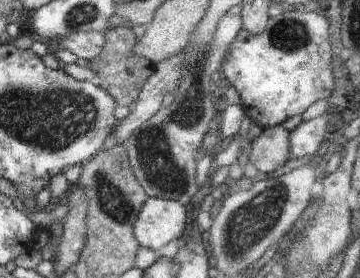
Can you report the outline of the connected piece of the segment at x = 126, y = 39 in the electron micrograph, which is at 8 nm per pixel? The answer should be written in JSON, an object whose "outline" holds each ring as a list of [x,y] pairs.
{"outline":[[[130,27],[108,29],[105,33],[105,44],[101,54],[96,59],[88,61],[88,68],[97,74],[96,81],[99,86],[123,106],[133,105],[149,78],[147,71],[143,71],[139,77],[130,77],[129,75],[129,60],[131,59],[131,53],[133,53],[133,47],[136,46],[138,41],[139,39]]]}

